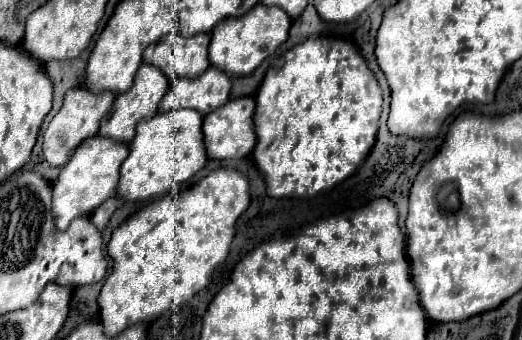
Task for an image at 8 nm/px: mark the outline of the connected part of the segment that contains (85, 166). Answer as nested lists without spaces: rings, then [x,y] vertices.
[[[93,136],[75,150],[73,158],[61,168],[61,174],[53,184],[53,216],[59,230],[67,230],[73,218],[89,216],[97,206],[117,194],[119,166],[127,158],[127,154],[127,144],[105,136]]]

